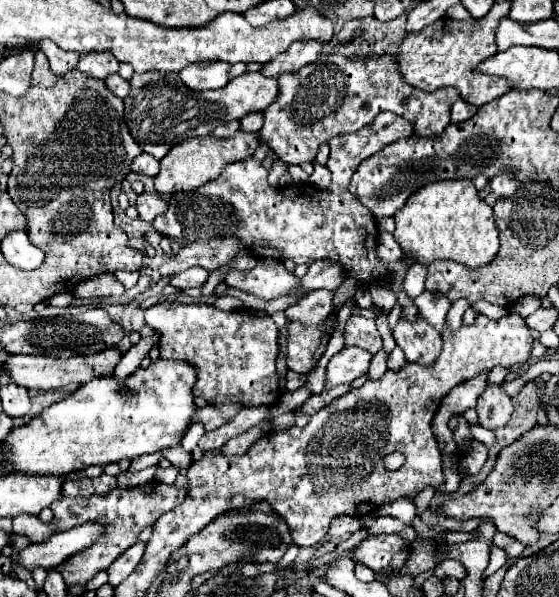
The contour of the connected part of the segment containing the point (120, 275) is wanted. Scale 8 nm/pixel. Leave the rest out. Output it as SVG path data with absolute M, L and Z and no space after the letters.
M120 270L120 272L114 272L114 276L122 282L124 288L132 288L132 286L136 286L140 272L122 272Z

